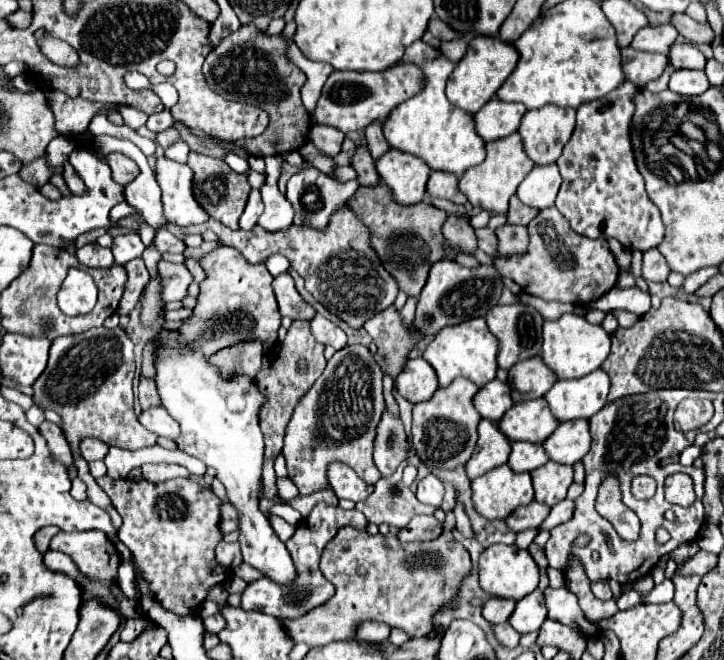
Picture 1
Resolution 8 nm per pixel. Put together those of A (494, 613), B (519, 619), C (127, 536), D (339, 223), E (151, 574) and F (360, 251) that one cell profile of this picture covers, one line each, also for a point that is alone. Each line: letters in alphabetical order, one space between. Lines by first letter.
A
B
C E
D F

